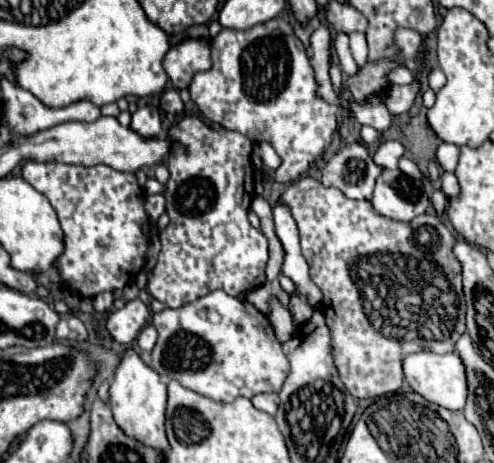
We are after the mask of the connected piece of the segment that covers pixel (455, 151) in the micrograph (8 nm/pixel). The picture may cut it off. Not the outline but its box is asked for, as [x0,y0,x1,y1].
[436,143,460,173]

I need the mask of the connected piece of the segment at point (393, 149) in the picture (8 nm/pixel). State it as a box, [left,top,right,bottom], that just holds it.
[372,141,404,169]

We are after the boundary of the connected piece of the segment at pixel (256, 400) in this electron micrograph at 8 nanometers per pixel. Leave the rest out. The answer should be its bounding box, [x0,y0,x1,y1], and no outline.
[252,393,280,415]

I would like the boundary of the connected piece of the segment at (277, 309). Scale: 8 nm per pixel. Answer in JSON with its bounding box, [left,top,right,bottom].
[268,301,294,343]

